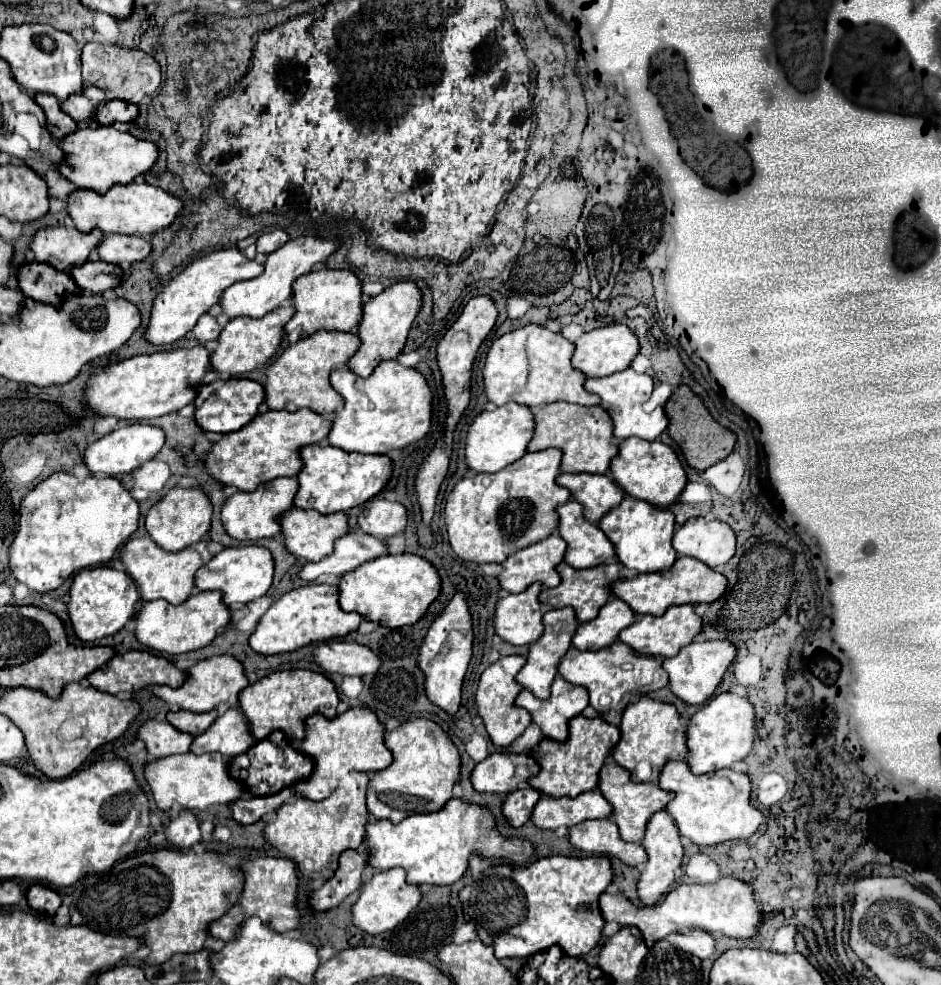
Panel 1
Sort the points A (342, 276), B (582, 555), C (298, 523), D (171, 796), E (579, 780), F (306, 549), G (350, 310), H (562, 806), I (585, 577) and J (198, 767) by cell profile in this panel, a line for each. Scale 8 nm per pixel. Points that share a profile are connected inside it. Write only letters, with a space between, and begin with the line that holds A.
A G
B
C F
D J
E
H
I

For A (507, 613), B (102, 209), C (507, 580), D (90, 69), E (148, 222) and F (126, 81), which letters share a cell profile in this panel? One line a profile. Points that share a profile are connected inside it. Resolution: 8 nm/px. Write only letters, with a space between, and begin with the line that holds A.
A
B E
C
D F

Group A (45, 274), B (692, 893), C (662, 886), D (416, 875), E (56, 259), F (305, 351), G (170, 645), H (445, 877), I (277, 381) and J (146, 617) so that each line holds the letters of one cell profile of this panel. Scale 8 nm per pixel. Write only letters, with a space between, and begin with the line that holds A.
A
B
C
D H
E
F I
G J

